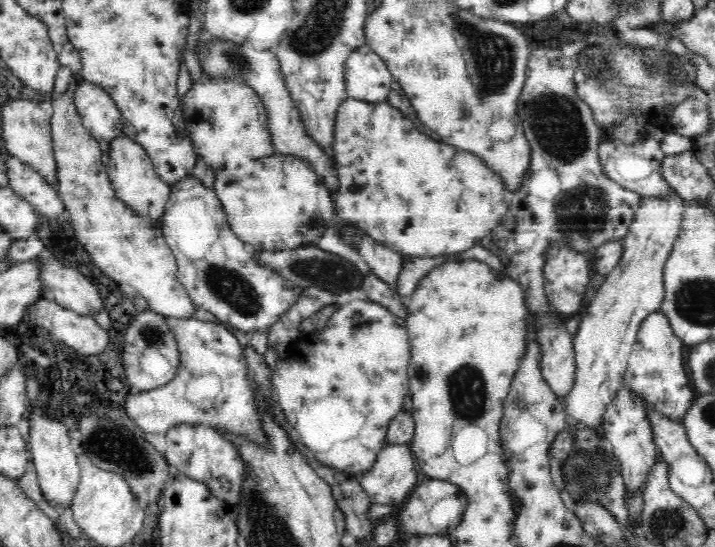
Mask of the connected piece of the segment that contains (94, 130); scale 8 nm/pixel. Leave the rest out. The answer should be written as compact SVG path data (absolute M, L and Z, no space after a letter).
M84 82L75 89L74 102L84 128L94 140L109 143L123 134L122 115L103 88Z

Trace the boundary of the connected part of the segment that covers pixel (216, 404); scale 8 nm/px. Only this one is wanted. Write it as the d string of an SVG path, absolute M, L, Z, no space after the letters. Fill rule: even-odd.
M164 316L179 350L179 371L176 378L166 386L136 394L128 394L124 400L124 410L128 418L142 430L160 434L168 432L176 422L202 424L222 432L237 432L248 440L260 440L262 429L255 415L255 403L247 376L246 359L242 356L242 344L224 323L196 320L192 317L174 318Z

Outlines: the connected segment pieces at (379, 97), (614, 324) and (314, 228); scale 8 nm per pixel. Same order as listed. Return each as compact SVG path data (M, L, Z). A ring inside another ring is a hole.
M366 44L346 59L345 85L350 98L389 104L390 84L394 81L387 63Z
M679 196L668 200L644 199L643 207L637 212L628 234L622 238L625 244L624 258L616 269L607 275L606 284L587 307L587 315L581 318L580 330L576 338L573 338L577 352L577 381L573 391L567 396L564 407L571 421L594 429L601 424L602 414L616 398L627 371L632 347L637 342L638 328L651 312L661 309L665 300L665 266L681 229L684 207Z
M277 152L264 160L248 158L248 162L238 167L236 171L216 175L213 188L222 203L230 228L254 252L298 248L307 244L316 245L326 228L329 227L332 214L335 213L332 207L332 197L330 197L332 190L328 188L315 166L307 158L295 154L283 155Z

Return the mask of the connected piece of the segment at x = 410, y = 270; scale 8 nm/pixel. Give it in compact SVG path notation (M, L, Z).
M403 255L403 272L398 282L398 294L408 299L420 280L442 262L442 256L418 257Z

